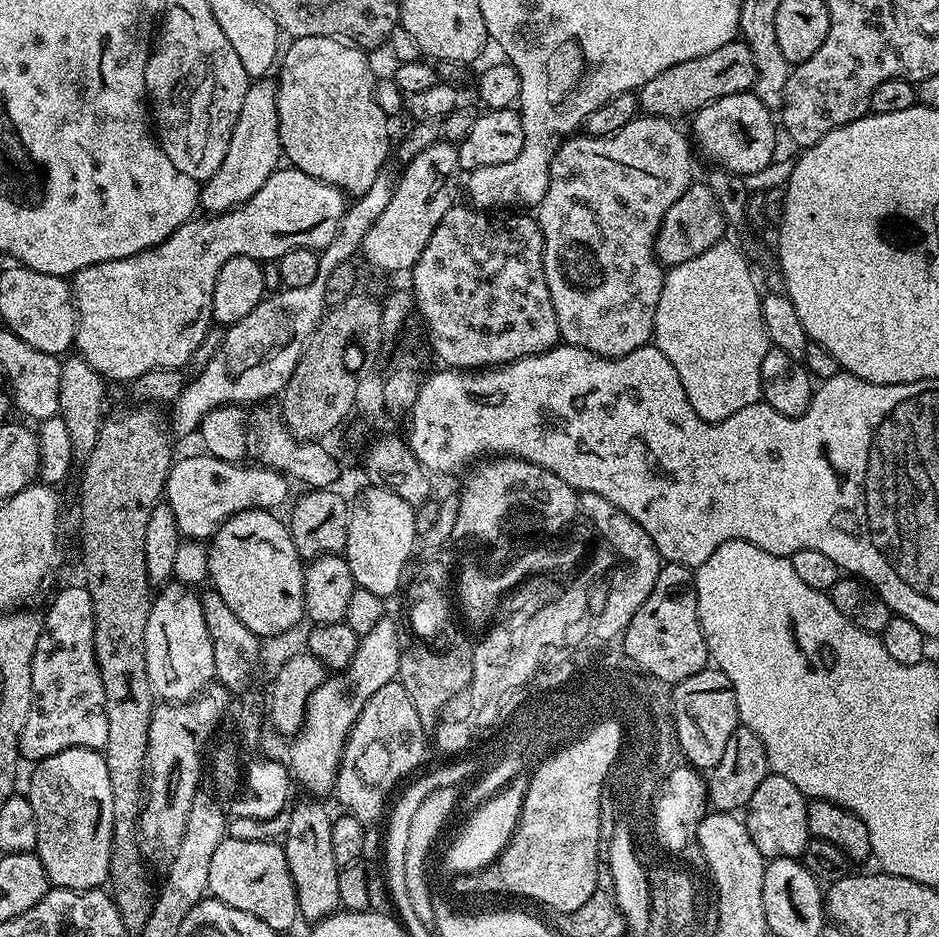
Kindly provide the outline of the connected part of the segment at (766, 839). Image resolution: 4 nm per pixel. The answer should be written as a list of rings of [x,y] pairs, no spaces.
[[[769,774],[758,786],[758,790],[754,790],[754,798],[750,798],[746,809],[748,833],[750,838],[754,838],[754,846],[758,846],[758,850],[766,858],[803,857],[804,848],[810,839],[806,822],[807,809],[808,800],[798,790],[798,786],[794,786],[794,782]]]

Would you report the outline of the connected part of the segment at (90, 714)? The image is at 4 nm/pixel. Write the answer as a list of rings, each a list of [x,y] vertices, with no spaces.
[[[87,587],[64,588],[43,613],[43,628],[33,658],[33,694],[35,707],[22,730],[20,755],[25,761],[39,762],[67,748],[103,750],[110,734],[106,723],[106,694],[102,690],[100,667],[94,654],[94,606]]]

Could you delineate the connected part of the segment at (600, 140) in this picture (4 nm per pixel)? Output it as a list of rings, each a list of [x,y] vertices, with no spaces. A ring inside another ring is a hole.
[[[637,115],[625,128],[618,130],[612,136],[589,136],[576,134],[565,139],[560,149],[554,154],[550,162],[550,186],[546,186],[546,198],[538,206],[538,223],[542,230],[542,242],[544,243],[544,277],[546,286],[550,290],[550,298],[554,302],[554,314],[558,318],[558,330],[563,343],[573,344],[575,348],[590,350],[599,356],[609,356],[617,360],[620,356],[630,354],[638,350],[643,344],[653,339],[654,318],[658,298],[662,294],[665,269],[656,259],[656,235],[660,229],[662,218],[678,198],[693,183],[692,176],[692,152],[688,149],[688,140],[675,128],[672,120],[663,120],[660,116]]]

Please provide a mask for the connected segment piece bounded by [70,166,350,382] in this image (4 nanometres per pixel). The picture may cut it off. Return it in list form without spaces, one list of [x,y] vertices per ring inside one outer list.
[[[281,166],[262,182],[262,190],[258,190],[254,198],[237,208],[205,215],[205,220],[187,220],[170,234],[170,238],[130,258],[86,266],[70,280],[78,317],[75,351],[108,382],[131,382],[159,368],[183,369],[184,363],[199,350],[208,327],[213,327],[214,282],[218,282],[218,270],[222,270],[230,258],[245,256],[261,262],[276,262],[295,248],[324,249],[338,234],[339,224],[349,205],[345,193],[339,188],[324,184],[318,178],[310,178],[310,174],[297,168]]]

